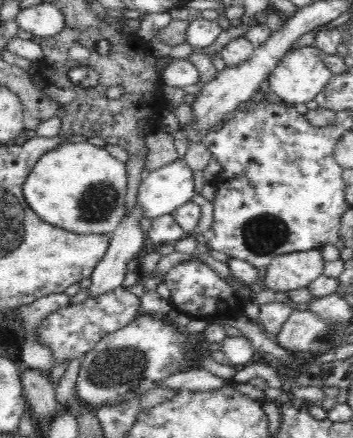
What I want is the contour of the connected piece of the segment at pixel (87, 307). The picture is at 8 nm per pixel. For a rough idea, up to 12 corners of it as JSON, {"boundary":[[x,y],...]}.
{"boundary":[[123,286],[50,313],[35,330],[60,363],[139,315]]}

